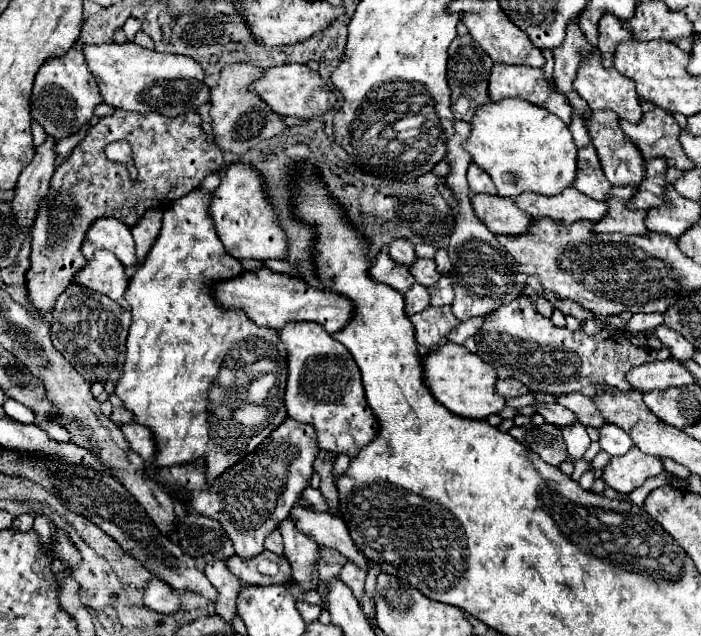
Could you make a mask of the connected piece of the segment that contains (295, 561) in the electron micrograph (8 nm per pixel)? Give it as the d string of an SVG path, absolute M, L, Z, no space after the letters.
M284 518L278 526L282 538L284 538L284 556L292 564L292 580L302 586L302 590L314 590L318 584L318 572L316 572L316 560L320 558L320 546L310 538L304 536L292 524L292 518Z

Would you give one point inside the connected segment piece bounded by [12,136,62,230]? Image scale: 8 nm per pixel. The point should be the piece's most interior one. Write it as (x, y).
(33, 184)

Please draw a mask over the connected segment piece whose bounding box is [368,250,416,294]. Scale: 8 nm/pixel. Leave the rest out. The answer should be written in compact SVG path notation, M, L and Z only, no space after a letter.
M380 250L376 254L376 258L372 260L372 264L368 268L368 274L374 282L386 284L386 286L398 290L400 294L406 294L408 288L412 288L412 284L416 282L414 276L410 274L410 266L396 264L394 260L390 260L386 250Z

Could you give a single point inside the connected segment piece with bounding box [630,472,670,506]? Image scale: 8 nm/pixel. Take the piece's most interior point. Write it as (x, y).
(639, 495)

